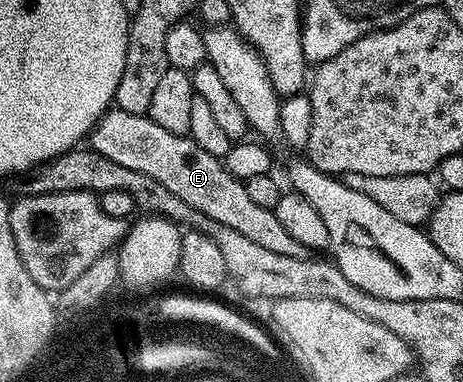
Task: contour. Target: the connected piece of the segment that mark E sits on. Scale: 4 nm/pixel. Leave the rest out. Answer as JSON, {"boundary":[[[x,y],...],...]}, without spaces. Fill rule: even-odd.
{"boundary":[[[112,108],[93,128],[90,146],[108,160],[122,164],[122,168],[130,168],[158,180],[162,188],[174,192],[174,196],[190,204],[190,208],[210,216],[210,220],[218,224],[226,224],[226,228],[234,228],[234,232],[242,232],[246,240],[262,244],[262,248],[269,252],[279,252],[281,256],[309,257],[308,249],[298,244],[286,228],[282,228],[276,211],[260,207],[246,192],[243,181],[234,177],[221,159],[210,156],[206,148],[198,148],[190,136],[166,132],[166,128],[158,128],[158,124],[145,115]]]}

